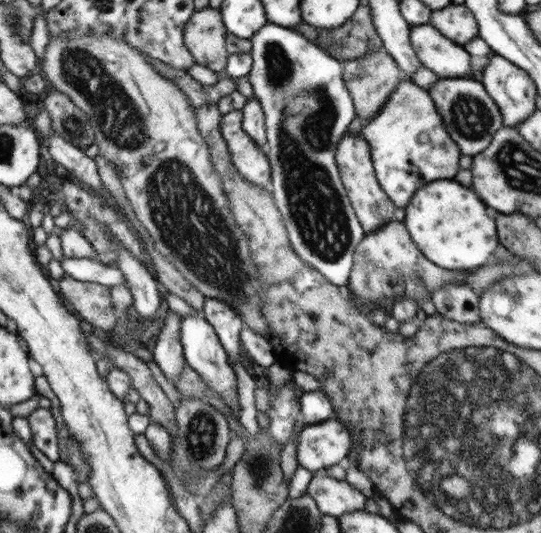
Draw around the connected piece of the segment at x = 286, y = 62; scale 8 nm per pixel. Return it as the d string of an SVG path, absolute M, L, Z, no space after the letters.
M272 22L259 29L250 41L253 67L247 77L265 115L267 143L264 153L272 168L269 190L281 211L289 242L300 259L320 272L328 282L346 287L355 249L365 231L351 206L335 160L338 142L356 117L355 105L343 78L343 64L293 28Z

